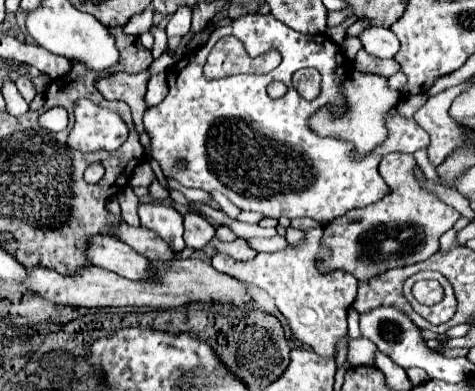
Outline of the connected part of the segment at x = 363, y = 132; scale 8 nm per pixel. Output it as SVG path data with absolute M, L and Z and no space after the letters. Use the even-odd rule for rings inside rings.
M352 71L352 77L348 79L348 113L344 117L332 117L328 111L320 111L320 113L316 113L316 117L312 117L310 125L312 125L312 129L316 129L316 133L340 137L344 141L354 141L356 153L360 153L360 157L362 157L364 153L370 153L376 143L384 141L384 137L386 137L384 115L388 113L388 109L398 105L398 101L400 101L400 97L396 97L394 89L386 87L384 77Z

